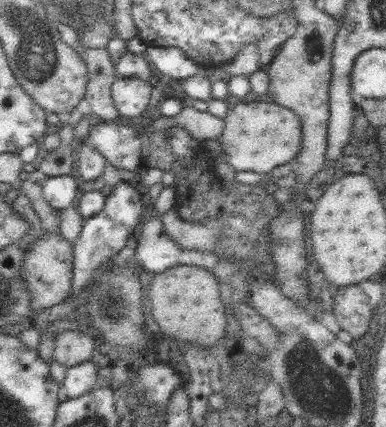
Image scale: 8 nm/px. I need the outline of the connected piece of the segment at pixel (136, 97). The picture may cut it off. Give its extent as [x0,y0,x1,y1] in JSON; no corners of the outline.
[114,76,153,118]

